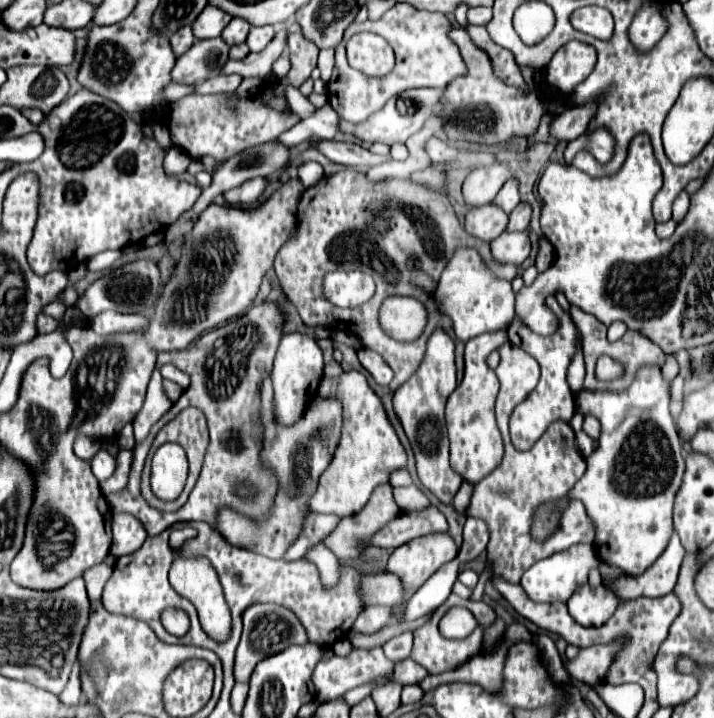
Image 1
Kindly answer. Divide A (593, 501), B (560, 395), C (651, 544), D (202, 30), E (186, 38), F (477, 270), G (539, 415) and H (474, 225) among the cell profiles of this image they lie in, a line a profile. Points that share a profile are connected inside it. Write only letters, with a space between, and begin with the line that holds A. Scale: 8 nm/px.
A C
B G
D
E
F
H

